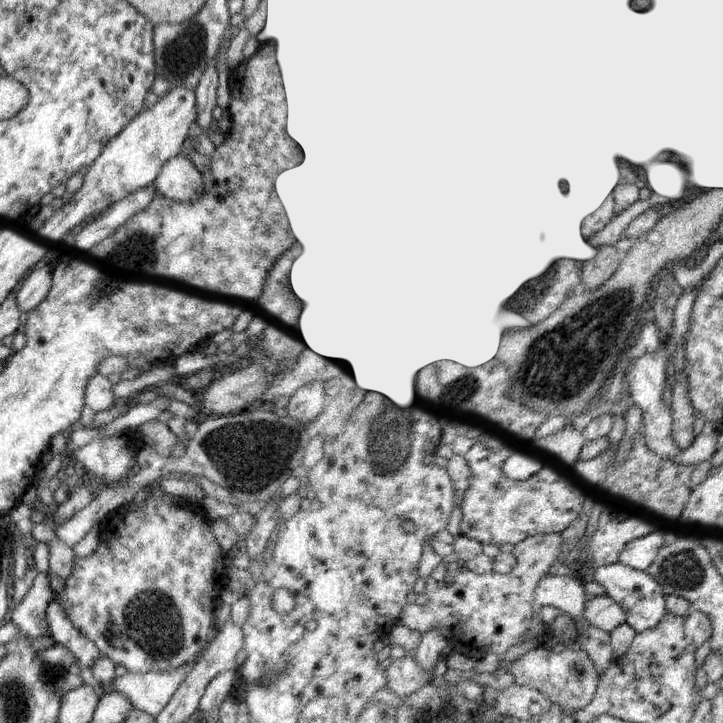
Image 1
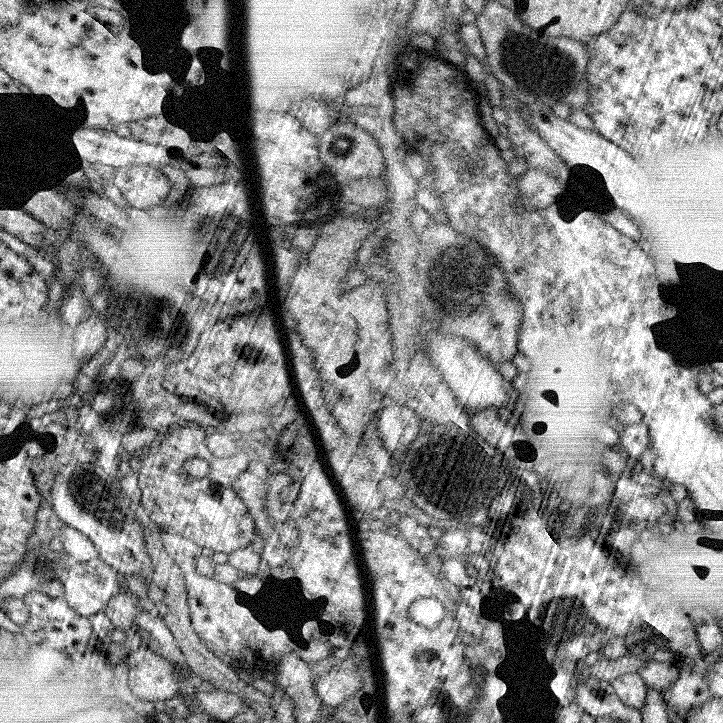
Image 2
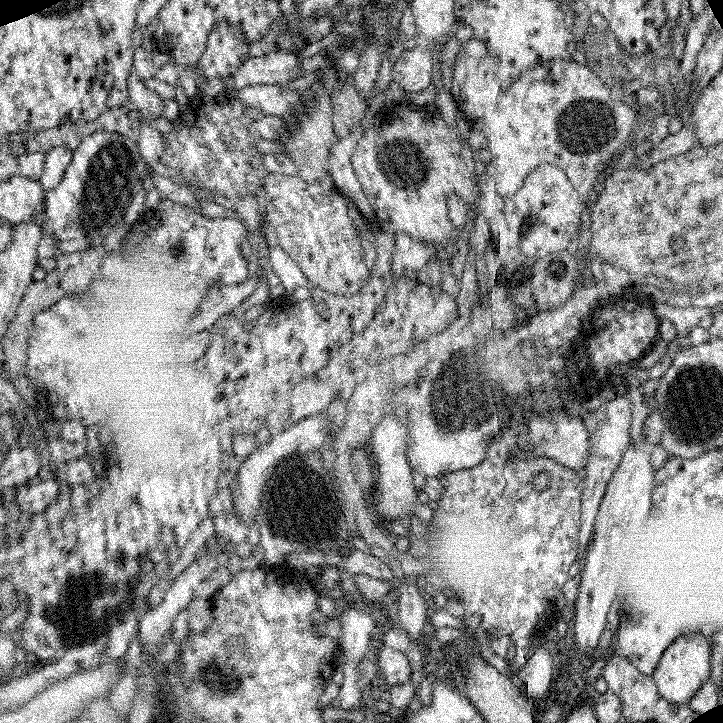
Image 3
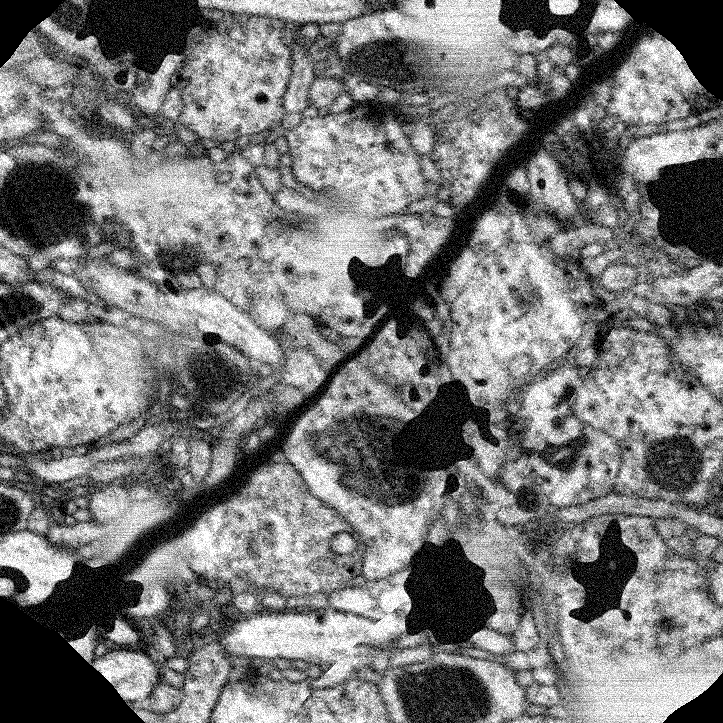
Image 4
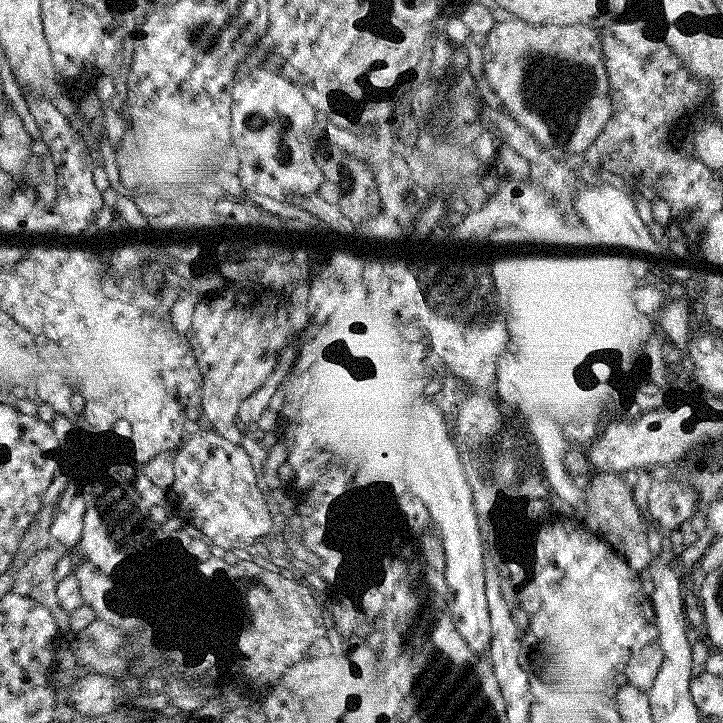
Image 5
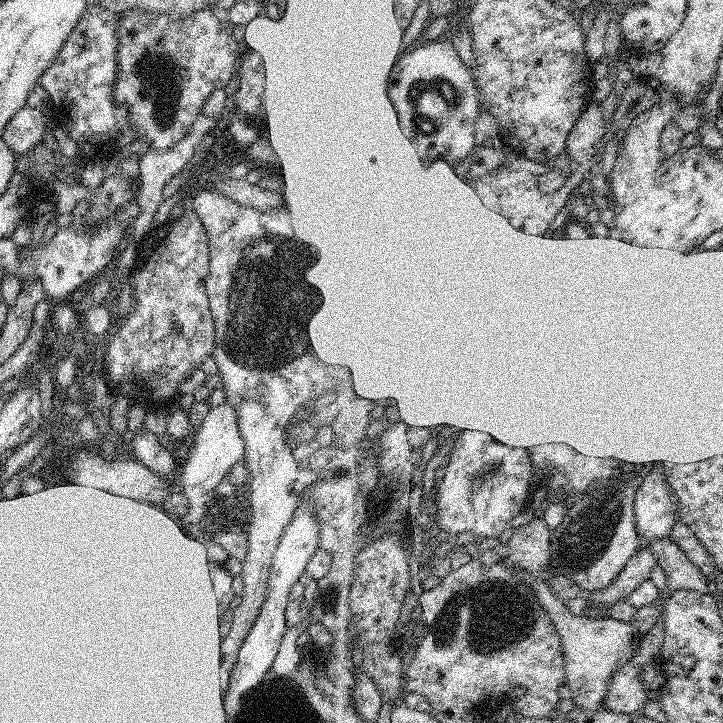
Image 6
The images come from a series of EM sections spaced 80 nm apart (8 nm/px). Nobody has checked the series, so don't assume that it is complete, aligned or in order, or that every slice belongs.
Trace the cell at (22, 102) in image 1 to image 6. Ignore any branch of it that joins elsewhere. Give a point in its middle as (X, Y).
(25, 129)

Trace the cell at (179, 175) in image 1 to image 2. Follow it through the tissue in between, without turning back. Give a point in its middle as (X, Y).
(538, 188)

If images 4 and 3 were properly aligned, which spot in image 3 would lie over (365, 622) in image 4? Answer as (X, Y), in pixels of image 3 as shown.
(617, 479)

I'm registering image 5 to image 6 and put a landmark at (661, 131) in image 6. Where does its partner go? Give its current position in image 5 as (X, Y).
(54, 154)

